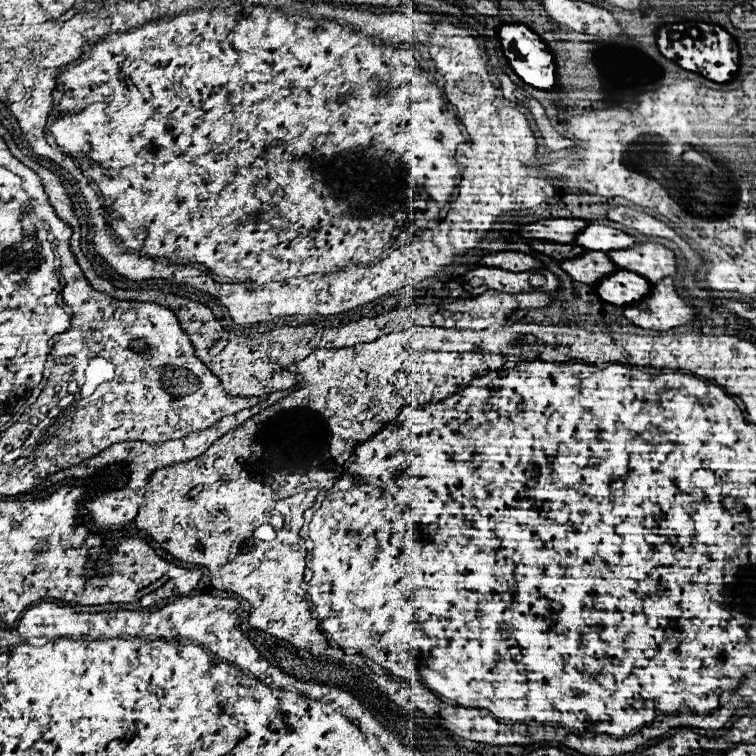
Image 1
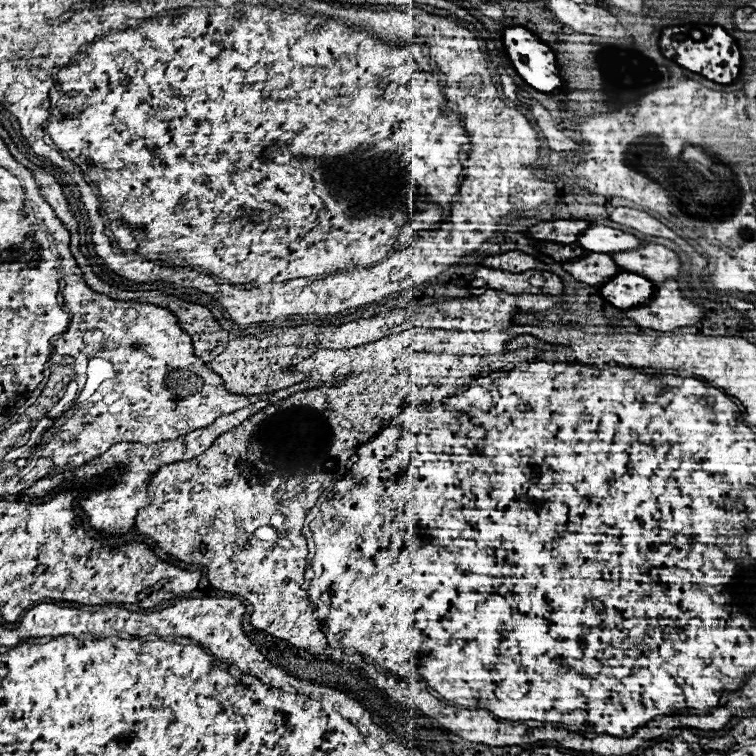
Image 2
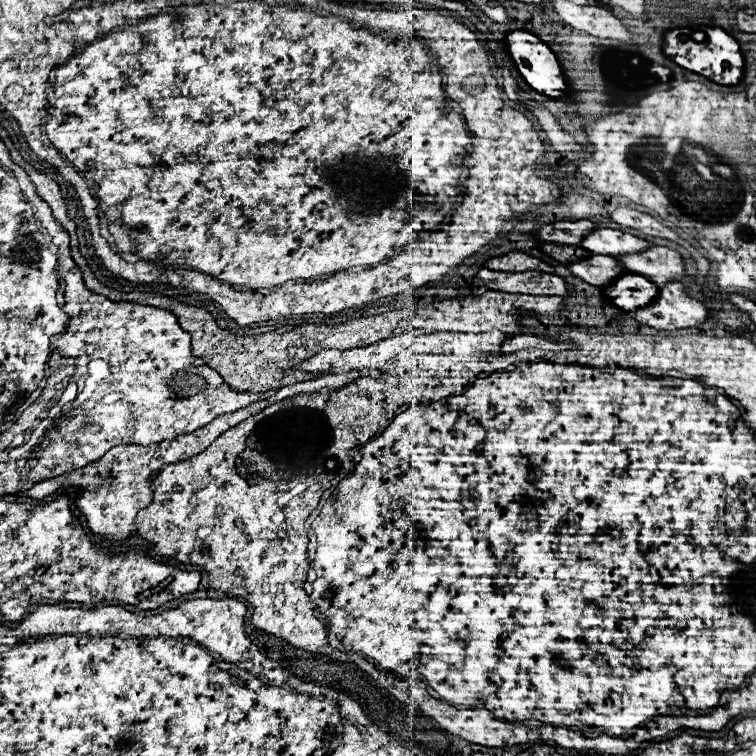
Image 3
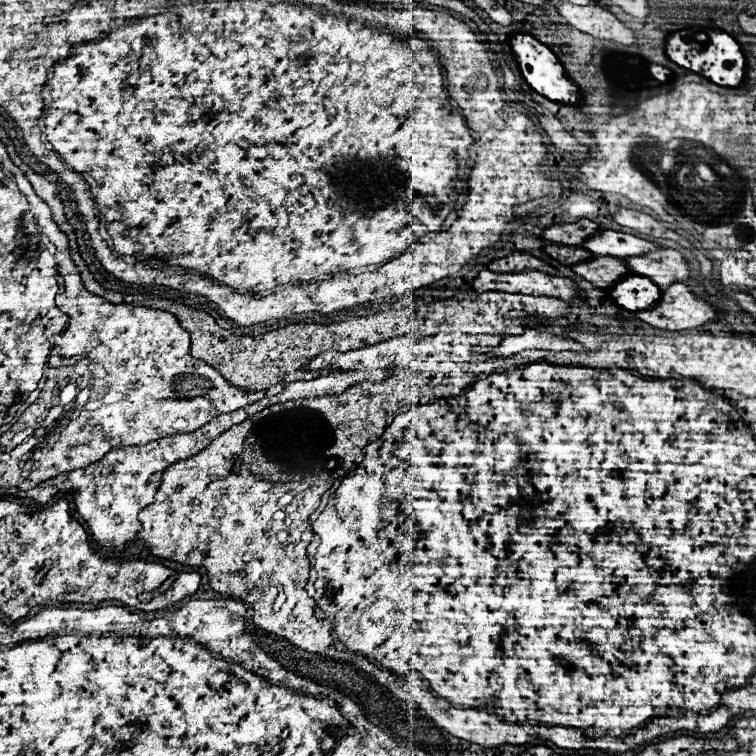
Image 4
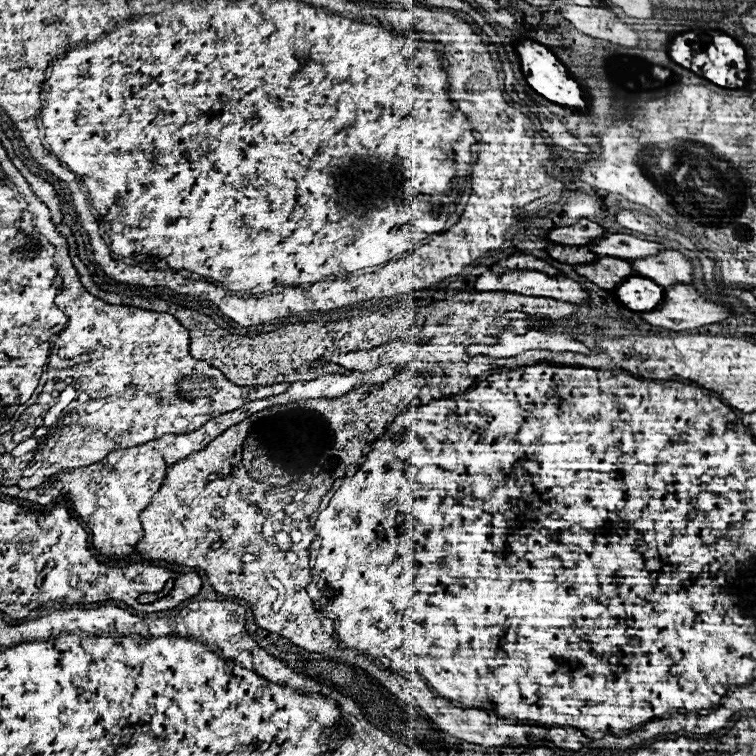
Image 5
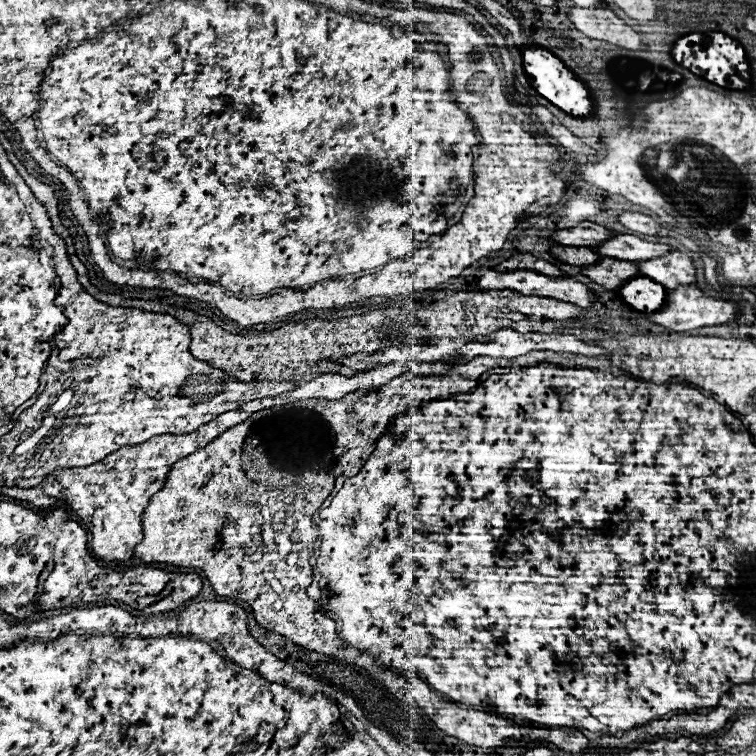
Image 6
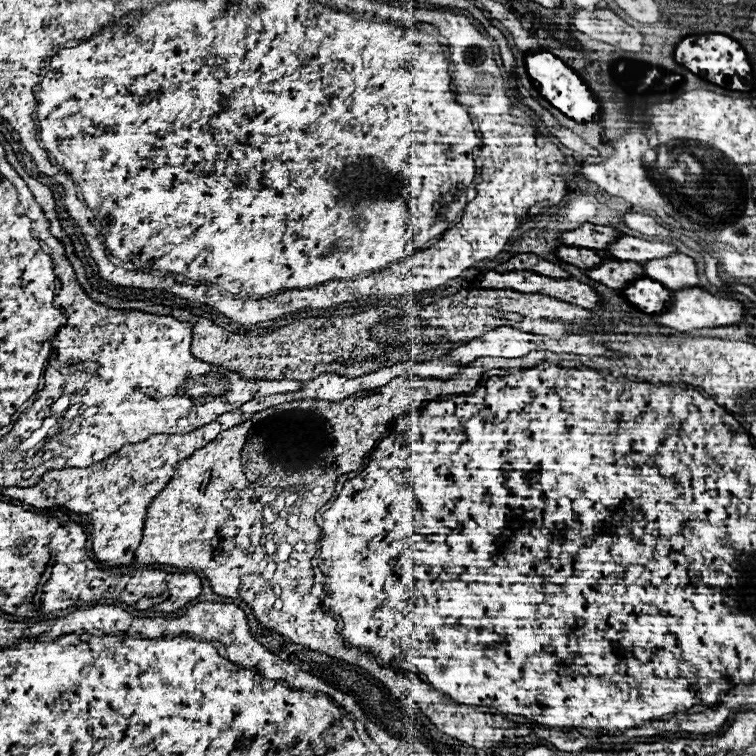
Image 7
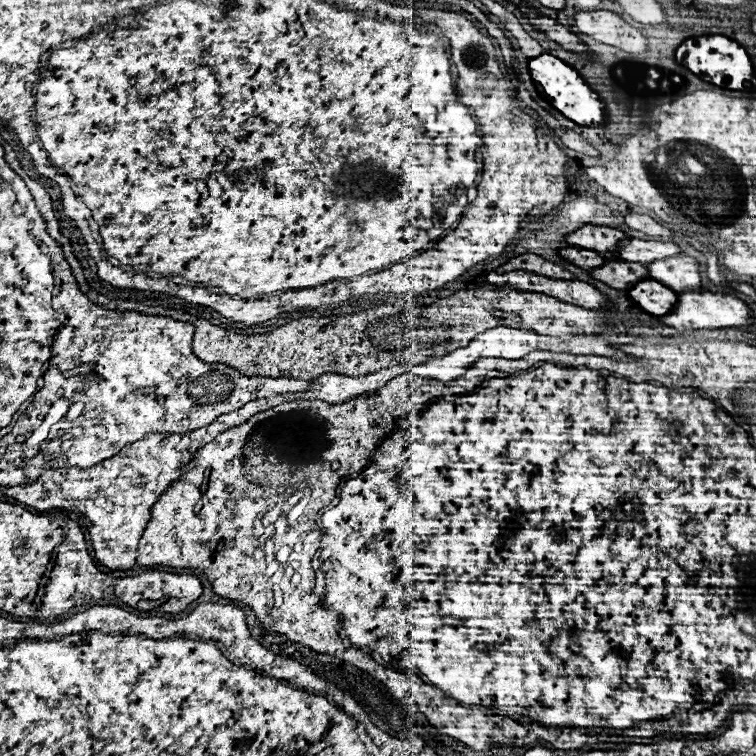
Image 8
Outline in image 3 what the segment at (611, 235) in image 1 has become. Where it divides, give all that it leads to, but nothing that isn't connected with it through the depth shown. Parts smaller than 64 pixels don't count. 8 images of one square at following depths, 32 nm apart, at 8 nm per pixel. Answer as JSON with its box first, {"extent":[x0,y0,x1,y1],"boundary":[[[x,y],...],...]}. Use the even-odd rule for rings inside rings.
{"extent":[580,226,652,256],"boundary":[[[598,226],[594,232],[590,232],[590,236],[586,236],[580,244],[582,248],[586,248],[592,254],[604,254],[604,256],[624,256],[624,254],[638,254],[648,250],[652,244],[636,238],[632,234],[620,232],[620,230],[612,230],[612,228],[602,228]]]}

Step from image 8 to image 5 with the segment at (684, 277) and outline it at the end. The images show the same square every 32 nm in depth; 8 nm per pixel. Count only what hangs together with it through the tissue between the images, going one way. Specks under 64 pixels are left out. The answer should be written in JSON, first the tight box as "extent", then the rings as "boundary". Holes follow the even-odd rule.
{"extent":[632,250,692,288],"boundary":[[[666,250],[648,260],[632,260],[632,264],[640,276],[654,280],[662,288],[692,282],[692,264],[678,250]]]}

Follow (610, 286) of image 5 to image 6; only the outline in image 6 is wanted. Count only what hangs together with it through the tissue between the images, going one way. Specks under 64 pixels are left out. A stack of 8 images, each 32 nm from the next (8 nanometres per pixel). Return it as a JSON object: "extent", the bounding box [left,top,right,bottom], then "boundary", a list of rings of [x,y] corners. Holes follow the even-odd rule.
{"extent":[582,258,640,290],"boundary":[[[602,258],[598,264],[582,268],[582,274],[608,290],[620,290],[624,282],[640,276],[640,270],[636,264],[626,264],[626,260]]]}

